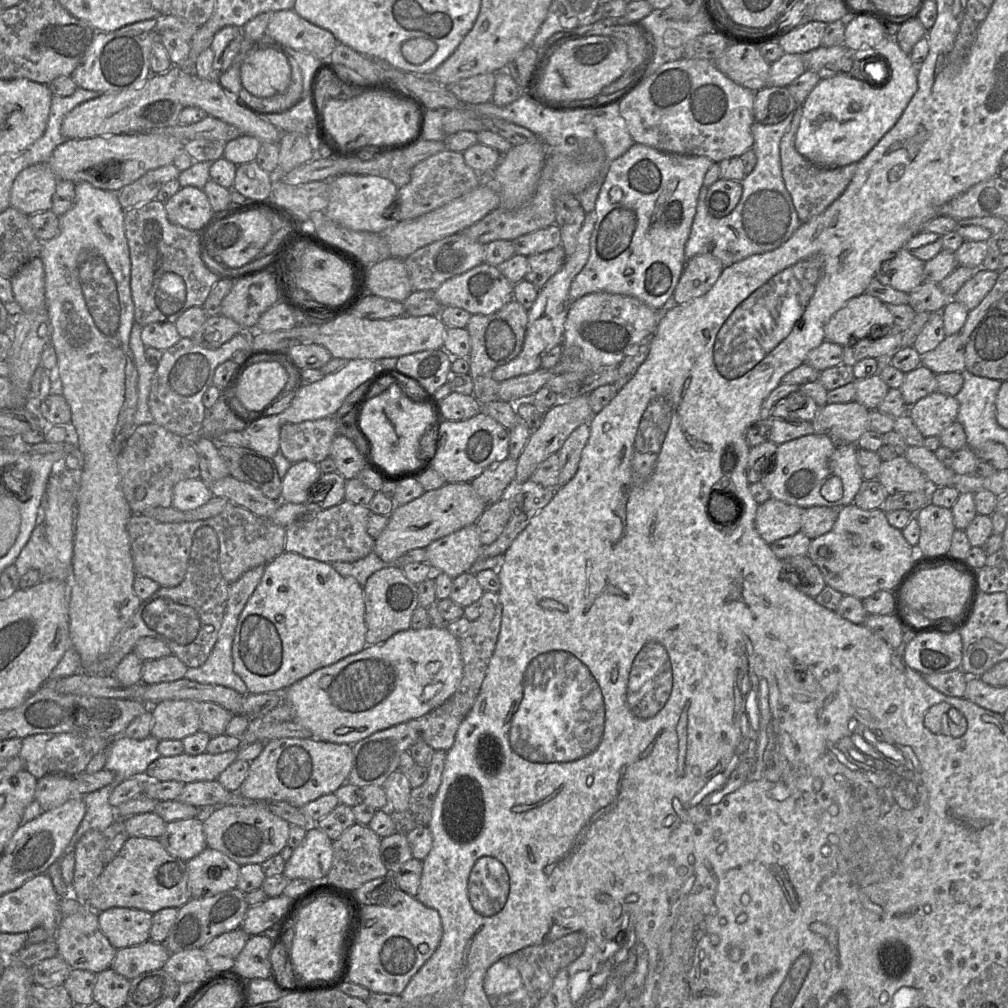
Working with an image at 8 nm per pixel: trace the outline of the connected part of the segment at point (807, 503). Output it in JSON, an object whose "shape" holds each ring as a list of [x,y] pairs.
{"shape":[[[810,433],[777,445],[771,468],[764,474],[760,483],[769,491],[771,498],[796,505],[802,509],[812,506],[841,508],[853,503],[854,497],[864,481],[857,462],[857,444],[837,445],[825,434]]]}

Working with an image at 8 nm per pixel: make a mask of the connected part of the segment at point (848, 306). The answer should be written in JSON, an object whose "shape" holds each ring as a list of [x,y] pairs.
{"shape":[[[863,293],[848,300],[832,315],[824,326],[825,340],[841,346],[852,346],[870,336],[873,326],[894,325],[886,304],[878,298]]]}

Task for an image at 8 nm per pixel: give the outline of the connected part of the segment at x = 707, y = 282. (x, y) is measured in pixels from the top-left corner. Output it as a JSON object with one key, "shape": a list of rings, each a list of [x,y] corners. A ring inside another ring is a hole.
{"shape":[[[704,253],[689,258],[672,294],[673,304],[681,304],[707,293],[724,269],[716,256]]]}

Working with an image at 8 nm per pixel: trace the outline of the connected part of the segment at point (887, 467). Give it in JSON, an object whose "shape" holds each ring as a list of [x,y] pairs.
{"shape":[[[899,455],[881,462],[877,480],[884,486],[888,495],[931,489],[923,472],[906,457]]]}

